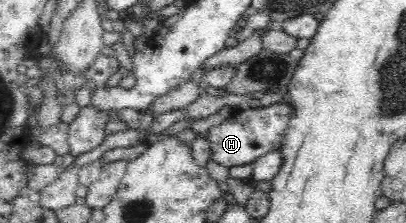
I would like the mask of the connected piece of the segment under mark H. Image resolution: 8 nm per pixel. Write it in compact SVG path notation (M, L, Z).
M286 101L260 105L260 109L252 109L247 104L240 113L232 114L221 124L210 128L206 137L211 143L211 159L226 167L252 164L260 155L279 149L290 118L291 106Z

